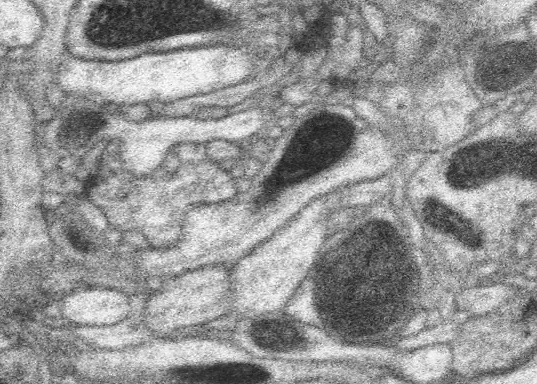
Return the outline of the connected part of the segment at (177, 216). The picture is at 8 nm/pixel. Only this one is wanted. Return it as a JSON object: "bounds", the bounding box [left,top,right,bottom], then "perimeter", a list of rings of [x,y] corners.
{"bounds":[85,140,236,248],"perimeter":[[[110,140],[101,155],[95,174],[85,177],[85,194],[106,215],[112,228],[120,228],[120,230],[138,228],[144,232],[152,248],[168,248],[180,240],[184,216],[190,208],[200,206],[200,204],[218,204],[218,202],[224,202],[236,196],[236,186],[234,186],[236,178],[230,176],[230,172],[224,172],[228,170],[227,165],[224,164],[224,168],[220,168],[216,161],[212,161],[206,153],[204,144],[184,142],[168,151],[162,164],[156,167],[152,174],[138,178],[124,169],[120,161],[119,142]]]}

